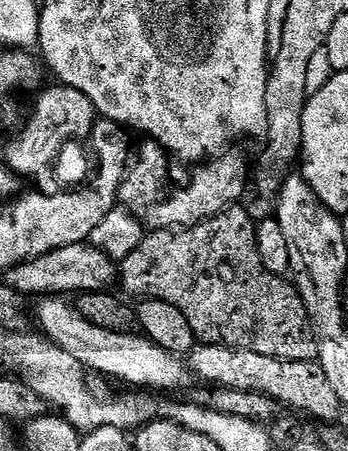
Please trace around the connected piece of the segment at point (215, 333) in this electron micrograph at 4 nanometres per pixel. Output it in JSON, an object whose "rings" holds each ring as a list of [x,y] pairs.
{"rings":[[[238,204],[224,210],[219,216],[185,230],[155,230],[146,233],[139,246],[120,263],[119,272],[123,274],[126,290],[124,293],[134,294],[129,296],[137,300],[146,298],[179,308],[179,312],[187,316],[194,335],[210,346],[259,352],[259,356],[275,356],[279,360],[292,362],[316,359],[315,327],[301,299],[301,293],[292,281],[263,268],[263,260],[257,251],[257,222],[243,207]]]}

